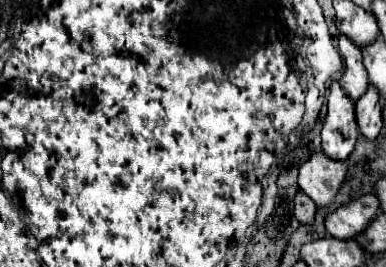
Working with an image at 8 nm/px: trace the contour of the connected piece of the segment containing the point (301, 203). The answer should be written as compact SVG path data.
M297 193L295 195L295 217L299 223L307 225L315 221L315 207L313 201L309 201L309 197L305 197L305 193Z

